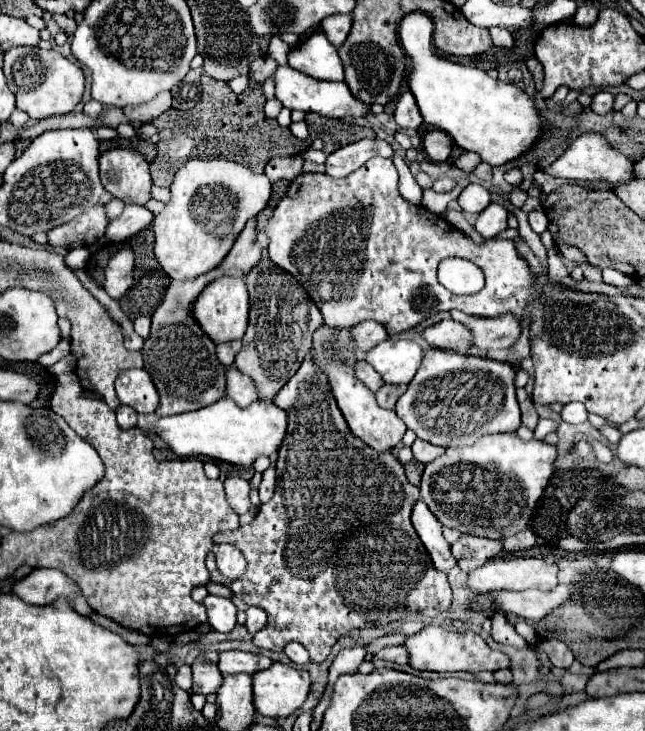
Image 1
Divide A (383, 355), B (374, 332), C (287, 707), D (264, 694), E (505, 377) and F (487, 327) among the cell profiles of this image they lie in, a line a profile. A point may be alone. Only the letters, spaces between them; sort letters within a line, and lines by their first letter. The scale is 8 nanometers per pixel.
A
B
C D
E
F

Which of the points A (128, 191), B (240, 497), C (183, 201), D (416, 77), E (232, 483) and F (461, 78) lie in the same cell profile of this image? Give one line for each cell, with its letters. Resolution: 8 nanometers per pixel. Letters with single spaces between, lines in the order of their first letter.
A
B E
C
D F

